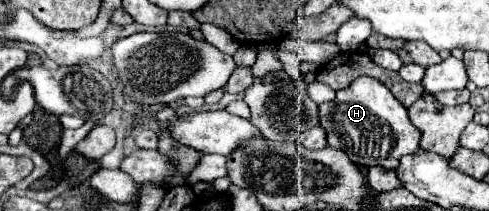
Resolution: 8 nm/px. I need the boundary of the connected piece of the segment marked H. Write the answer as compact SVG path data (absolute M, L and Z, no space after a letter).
M363 76L349 88L339 90L333 102L319 106L321 126L327 132L327 144L347 152L347 156L363 168L383 166L395 170L401 156L415 154L419 150L421 132L407 116L407 108L391 94L379 80Z

